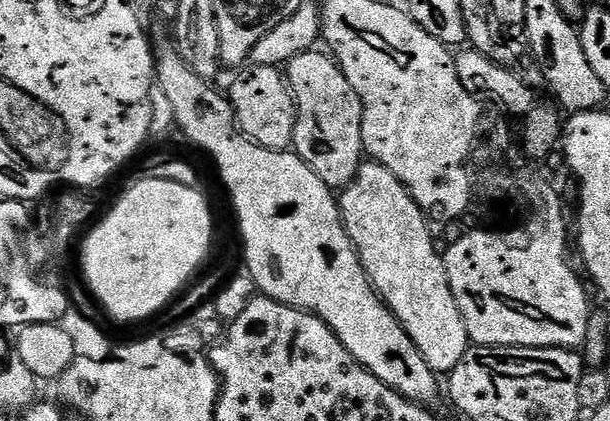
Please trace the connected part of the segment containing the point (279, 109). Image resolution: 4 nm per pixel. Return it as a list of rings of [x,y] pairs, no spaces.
[[[248,65],[240,69],[235,78],[235,83],[229,89],[231,107],[235,110],[235,121],[239,123],[240,130],[251,141],[270,150],[287,150],[295,140],[295,93],[287,83],[284,71],[278,66]]]

